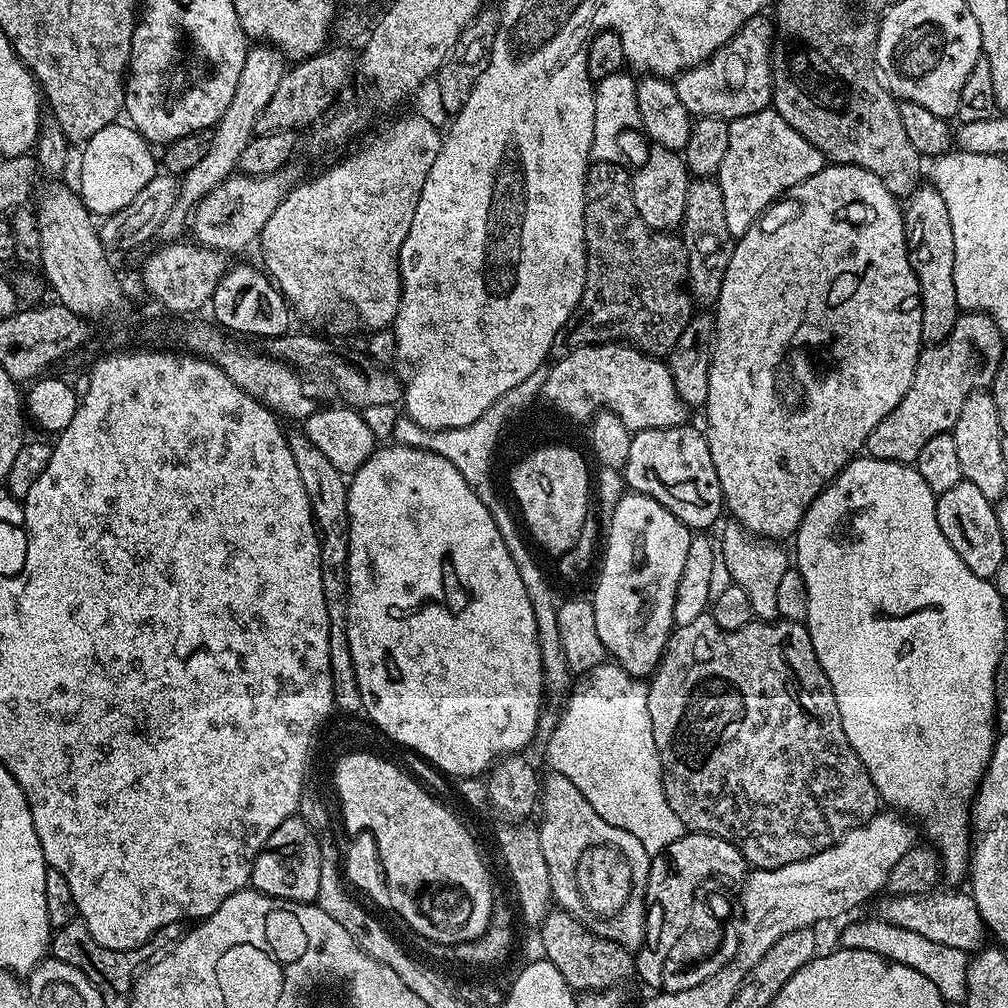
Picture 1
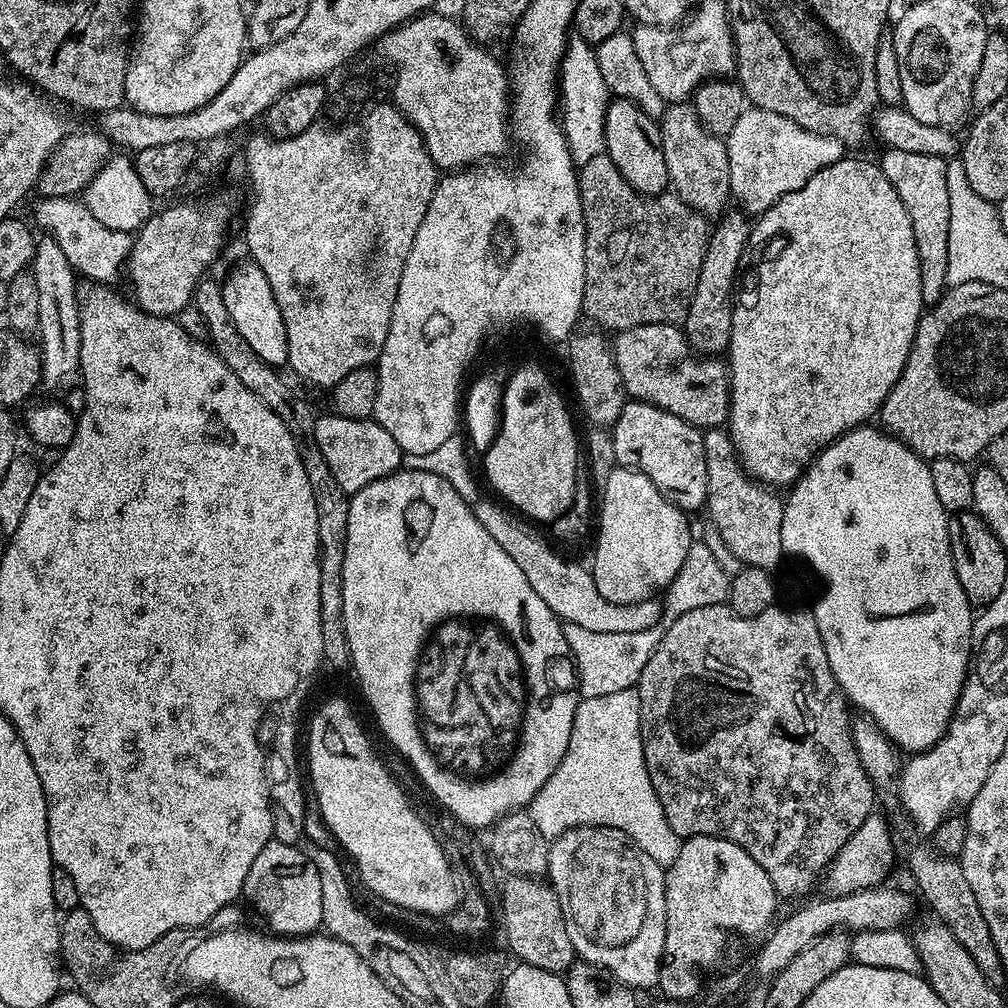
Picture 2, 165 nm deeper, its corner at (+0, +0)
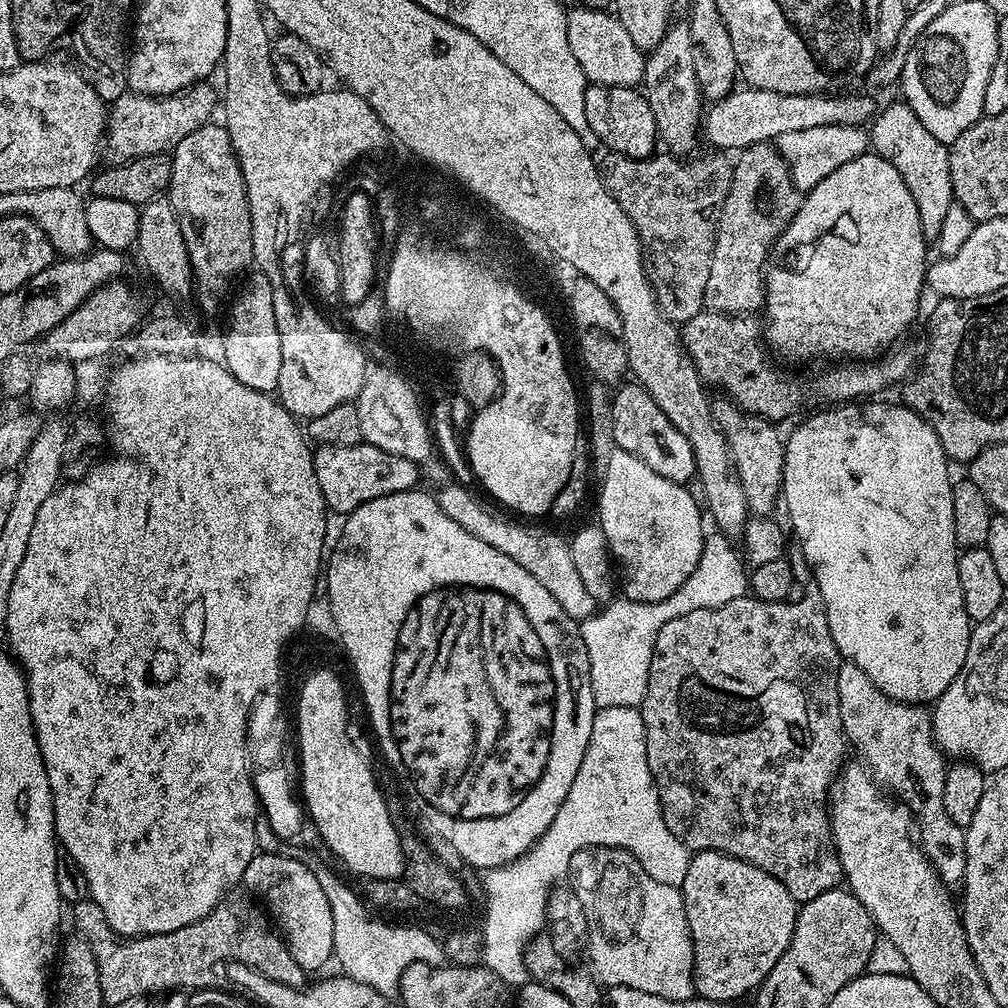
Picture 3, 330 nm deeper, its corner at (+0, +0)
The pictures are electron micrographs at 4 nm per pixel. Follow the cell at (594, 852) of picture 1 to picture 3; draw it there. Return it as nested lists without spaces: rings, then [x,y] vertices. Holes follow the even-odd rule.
[[[624,848],[575,852],[567,879],[586,914],[587,963],[601,985],[628,986],[666,999],[693,999],[692,959],[696,955],[686,922],[684,893],[677,885],[650,878]]]

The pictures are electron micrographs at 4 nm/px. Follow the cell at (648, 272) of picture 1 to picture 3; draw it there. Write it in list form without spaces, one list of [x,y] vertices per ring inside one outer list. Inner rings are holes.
[[[615,154],[605,155],[603,167],[606,169],[606,183],[608,191],[612,193],[612,196],[617,200],[619,204],[626,204],[627,208],[634,206],[636,208],[636,221],[632,223],[635,228],[642,226],[642,234],[638,234],[640,239],[640,259],[642,261],[642,267],[644,272],[648,276],[649,285],[651,291],[656,295],[656,304],[660,311],[667,316],[667,319],[671,323],[677,326],[683,326],[688,321],[695,318],[699,312],[705,311],[704,299],[706,298],[706,281],[710,279],[710,262],[712,261],[712,255],[714,254],[714,246],[716,245],[716,223],[720,217],[720,211],[722,206],[726,202],[726,194],[730,190],[730,182],[732,181],[732,169],[734,167],[733,161],[727,160],[727,155],[724,154],[712,154],[716,156],[704,156],[697,164],[683,164],[681,157],[676,154],[653,154],[639,160],[638,158],[630,158],[629,156],[617,156]]]

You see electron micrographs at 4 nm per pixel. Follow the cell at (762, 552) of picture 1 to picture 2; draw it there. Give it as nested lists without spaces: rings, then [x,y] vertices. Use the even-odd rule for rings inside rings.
[[[723,427],[710,428],[704,432],[704,449],[706,450],[706,494],[708,503],[706,512],[712,515],[712,524],[720,535],[722,543],[728,547],[732,556],[737,556],[741,565],[752,565],[767,570],[775,570],[780,560],[785,559],[784,547],[782,546],[782,514],[784,513],[785,501],[775,496],[769,485],[762,484],[748,474],[740,462],[740,455],[736,453],[736,447],[731,436]]]

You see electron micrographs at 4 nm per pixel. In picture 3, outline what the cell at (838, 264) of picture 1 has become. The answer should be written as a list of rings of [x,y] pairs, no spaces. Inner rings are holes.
[[[865,154],[854,158],[850,162],[846,162],[846,166],[838,166],[838,170],[834,170],[834,174],[826,174],[826,178],[822,178],[822,182],[818,182],[818,186],[814,186],[801,199],[798,214],[794,214],[792,221],[784,227],[784,233],[778,237],[776,243],[772,245],[771,252],[768,253],[768,263],[764,270],[764,306],[763,315],[768,315],[768,324],[766,320],[766,344],[769,349],[781,361],[784,360],[816,360],[819,356],[825,356],[823,359],[828,362],[863,362],[873,358],[879,358],[889,351],[897,343],[896,340],[912,323],[916,320],[916,315],[920,312],[920,295],[926,292],[926,259],[924,260],[924,247],[926,241],[922,234],[922,222],[918,222],[918,206],[914,206],[914,198],[910,194],[910,190],[906,190],[906,182],[902,182],[902,174],[898,174],[898,170],[894,170],[894,166],[890,166],[890,162],[886,162],[880,156],[875,154]]]

